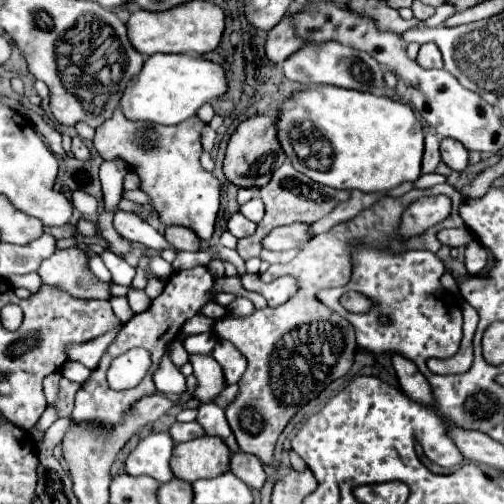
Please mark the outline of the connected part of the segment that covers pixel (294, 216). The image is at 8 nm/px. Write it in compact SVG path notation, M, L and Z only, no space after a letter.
M283 164L281 168L277 168L277 172L273 172L273 178L269 180L269 184L265 184L261 188L261 200L265 204L265 216L263 220L257 224L257 230L253 236L241 238L237 244L237 252L243 260L249 260L253 256L259 256L261 252L261 240L269 234L269 230L283 226L283 224L293 224L293 222L307 222L313 224L319 218L327 216L339 202L347 200L349 192L347 190L335 190L323 184L313 182L311 178L307 178L305 174L301 174L299 170L295 170L291 164Z

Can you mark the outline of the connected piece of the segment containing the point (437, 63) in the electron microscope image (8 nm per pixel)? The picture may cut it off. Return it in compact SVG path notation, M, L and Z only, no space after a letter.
M423 44L419 48L417 62L421 64L421 68L443 68L443 58L437 44Z

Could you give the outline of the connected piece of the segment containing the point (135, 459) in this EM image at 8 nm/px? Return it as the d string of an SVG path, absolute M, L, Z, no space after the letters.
M167 432L161 434L151 434L143 438L137 448L129 454L125 472L133 476L153 476L159 482L169 482L173 480L173 472L169 466L171 454L173 454L175 442Z

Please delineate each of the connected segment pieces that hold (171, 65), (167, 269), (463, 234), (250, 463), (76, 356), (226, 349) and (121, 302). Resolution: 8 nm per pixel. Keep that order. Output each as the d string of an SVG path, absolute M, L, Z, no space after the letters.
M153 54L143 70L129 82L121 98L121 110L129 120L151 120L157 124L179 124L197 114L203 104L221 98L229 90L225 68L195 54Z
M157 252L151 254L149 258L151 258L151 270L153 270L159 278L165 280L165 278L169 278L169 276L173 274L173 266L171 266L169 262L165 262Z
M457 228L457 230L441 230L437 232L437 240L443 244L443 246L465 246L473 240L473 234L467 230L467 228Z
M235 452L231 458L231 472L251 488L261 488L267 480L263 462L247 452Z
M113 330L113 332L107 332L105 336L99 336L97 340L91 340L82 344L68 344L66 346L66 362L77 361L94 370L98 366L103 354L107 352L109 344L115 340L115 336L117 336L117 332Z
M219 340L215 346L215 360L221 364L229 384L237 384L247 370L245 356L229 340Z
M115 296L115 298L111 298L111 306L113 306L113 312L117 314L117 318L119 318L123 324L134 316L126 296Z

